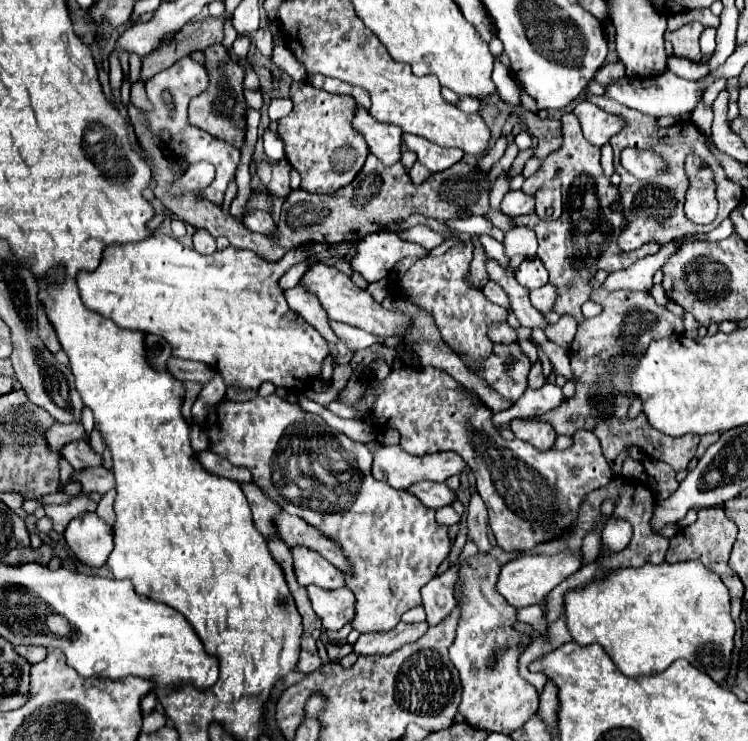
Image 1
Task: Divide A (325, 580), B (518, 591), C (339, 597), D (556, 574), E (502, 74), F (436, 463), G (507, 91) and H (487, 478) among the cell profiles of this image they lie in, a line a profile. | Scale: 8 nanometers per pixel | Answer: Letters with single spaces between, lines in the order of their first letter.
A
B D
C
E G
F
H

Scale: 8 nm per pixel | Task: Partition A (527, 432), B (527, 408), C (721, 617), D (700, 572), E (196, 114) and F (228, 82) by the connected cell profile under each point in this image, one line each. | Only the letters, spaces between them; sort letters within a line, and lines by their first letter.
A
B
C D
E F

